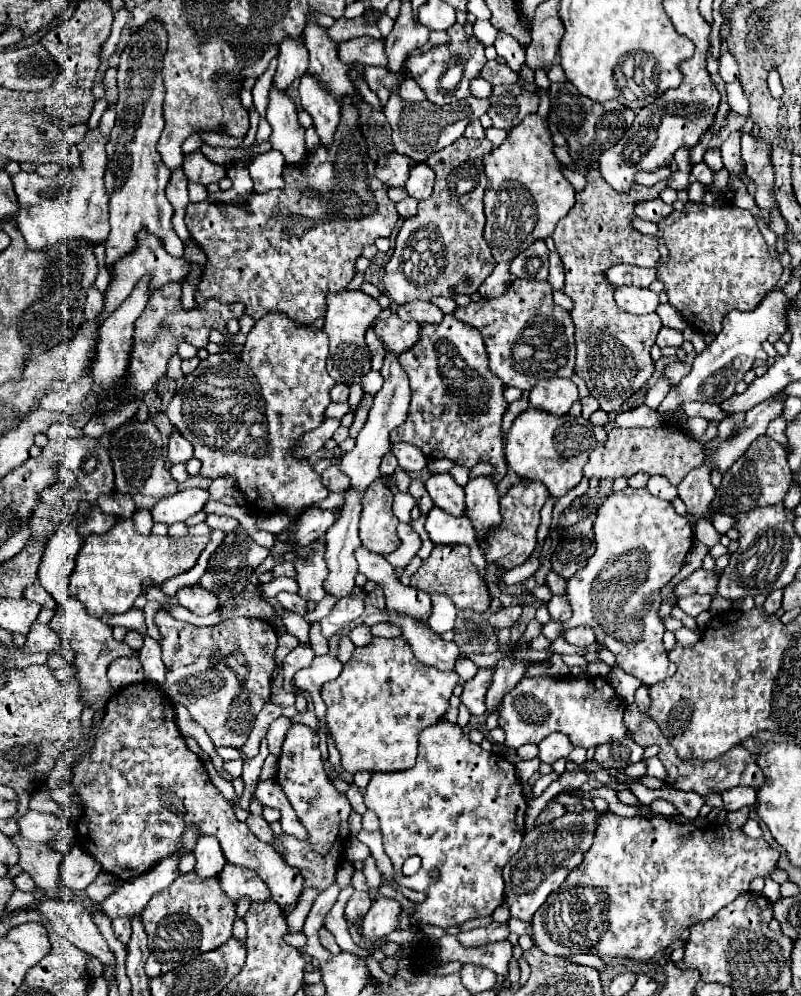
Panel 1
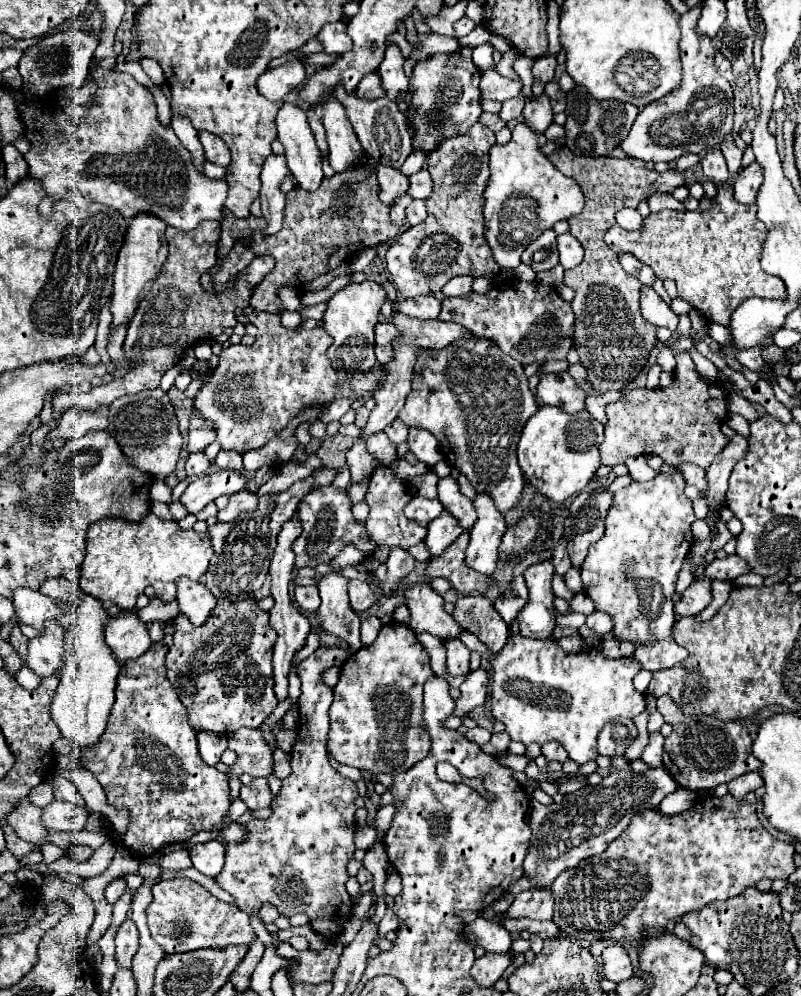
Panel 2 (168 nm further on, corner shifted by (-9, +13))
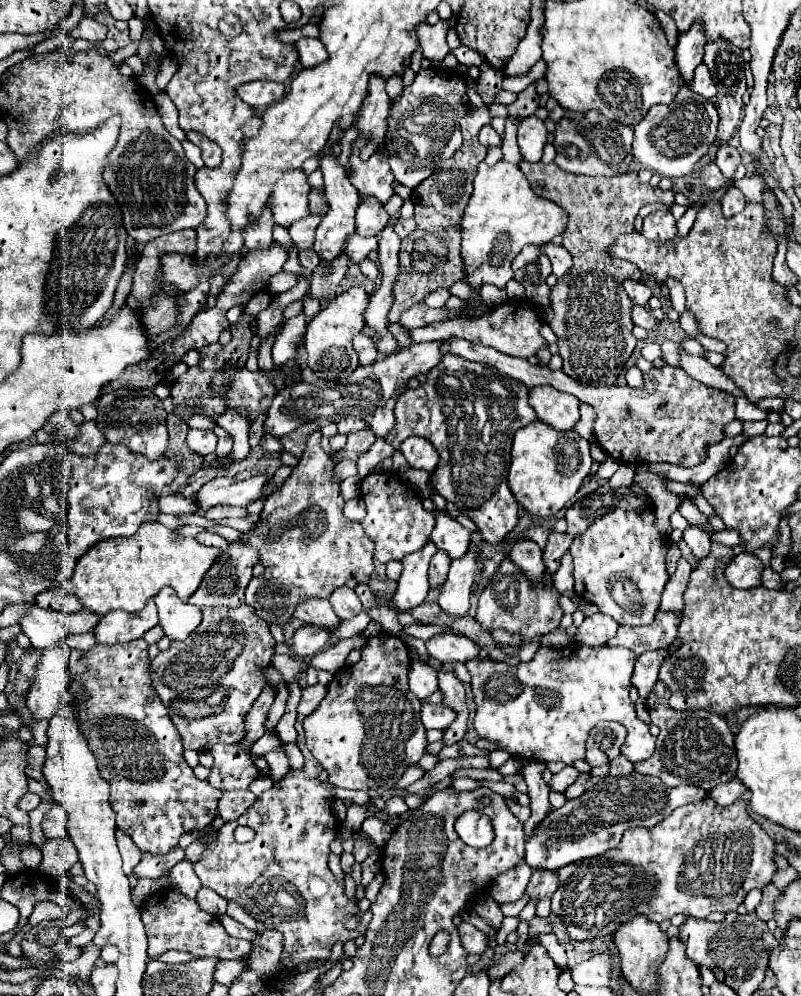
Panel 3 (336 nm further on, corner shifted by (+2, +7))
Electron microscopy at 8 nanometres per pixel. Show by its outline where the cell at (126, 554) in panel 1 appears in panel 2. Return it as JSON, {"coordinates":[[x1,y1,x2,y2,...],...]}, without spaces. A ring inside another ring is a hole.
{"coordinates":[[148,514,140,524,128,520,98,520,86,536,86,558,82,564,82,592,100,600,114,602,122,610,132,610,136,598,156,580,176,582,186,576,200,580,212,558,206,534,182,530,174,520]]}

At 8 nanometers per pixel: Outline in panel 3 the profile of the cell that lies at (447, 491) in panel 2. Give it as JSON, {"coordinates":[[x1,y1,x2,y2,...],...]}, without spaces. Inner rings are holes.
{"coordinates":[[433,510,433,514,435,514,435,528,431,540,451,558,461,558,467,552,469,530,463,528,453,516,449,516,443,510]]}

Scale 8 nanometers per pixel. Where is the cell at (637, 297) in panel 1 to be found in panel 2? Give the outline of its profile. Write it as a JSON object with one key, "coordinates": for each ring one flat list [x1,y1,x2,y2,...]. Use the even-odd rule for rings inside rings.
{"coordinates":[[642,288,640,310,642,310,644,320,654,326,664,326,672,332,678,326,678,316,670,310,670,306,652,288]]}

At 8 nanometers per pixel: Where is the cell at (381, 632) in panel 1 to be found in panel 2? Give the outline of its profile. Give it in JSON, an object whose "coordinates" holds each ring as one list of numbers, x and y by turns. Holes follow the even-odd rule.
{"coordinates":[[426,632,417,634,417,638,418,641,424,646,430,657,430,666,433,672,436,675,442,676,442,678,446,679,450,684,450,687,459,688,466,677,452,677,448,674,445,669,446,650,442,641]]}

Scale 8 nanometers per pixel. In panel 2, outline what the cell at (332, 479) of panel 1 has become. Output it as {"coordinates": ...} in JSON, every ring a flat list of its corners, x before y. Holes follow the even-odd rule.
{"coordinates":[[336,434,334,438,324,438,322,446,318,448,318,458,322,460,324,466,332,468,344,468,346,466,346,450,354,444,350,436]]}

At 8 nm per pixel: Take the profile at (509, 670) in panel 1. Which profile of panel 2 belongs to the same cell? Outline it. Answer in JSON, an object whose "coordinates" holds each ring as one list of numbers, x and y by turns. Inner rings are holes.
{"coordinates":[[552,560,532,564,524,570,524,578,530,590,530,600,526,608,518,614,520,634,532,638,550,638,556,626,552,576,554,576]]}

